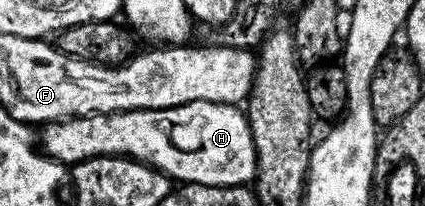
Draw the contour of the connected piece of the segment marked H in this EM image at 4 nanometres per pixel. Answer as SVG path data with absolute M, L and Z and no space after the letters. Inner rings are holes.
M192 102L186 106L178 106L171 110L160 111L159 118L162 118L169 127L162 132L161 138L47 138L41 143L44 153L53 157L63 164L76 164L85 158L106 157L106 156L128 156L136 158L148 165L155 165L156 169L160 170L162 174L168 174L170 179L176 180L181 184L192 184L195 186L244 186L254 181L257 172L257 150L253 147L253 133L249 131L249 120L244 113L241 114L236 105L227 102Z

